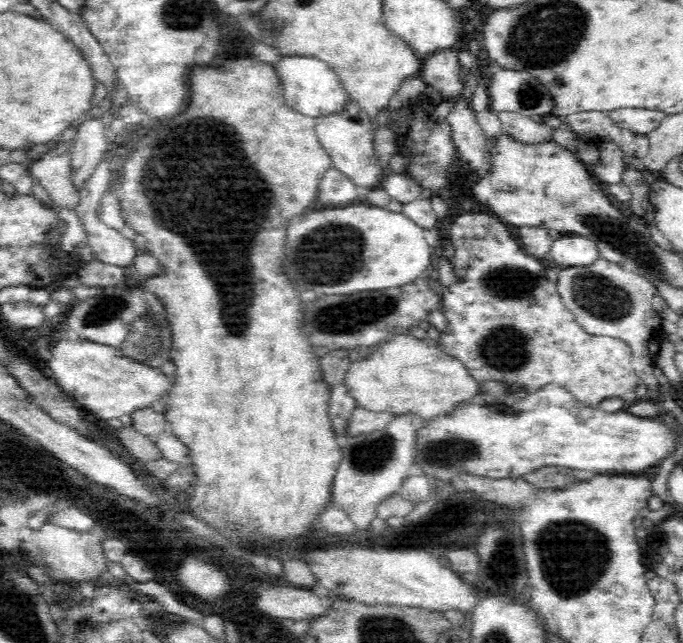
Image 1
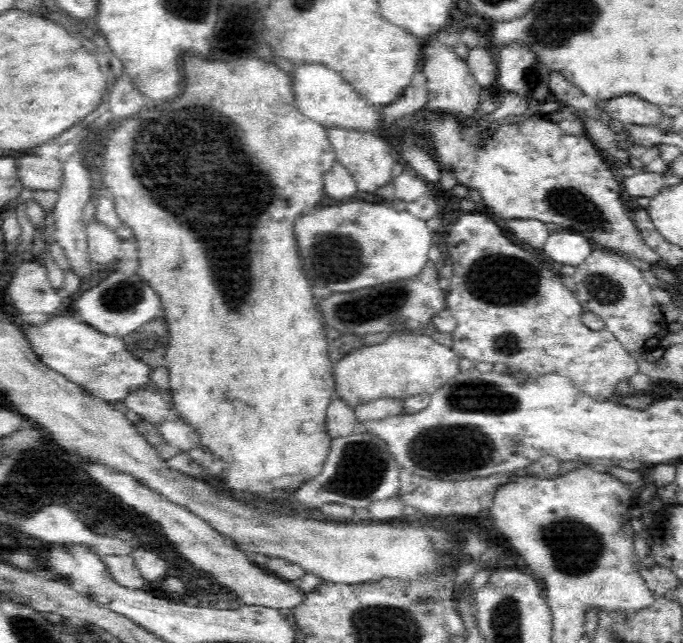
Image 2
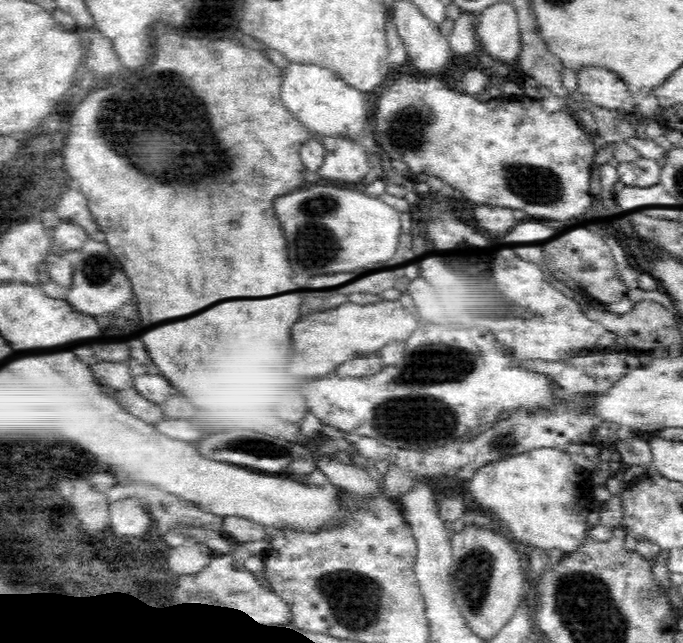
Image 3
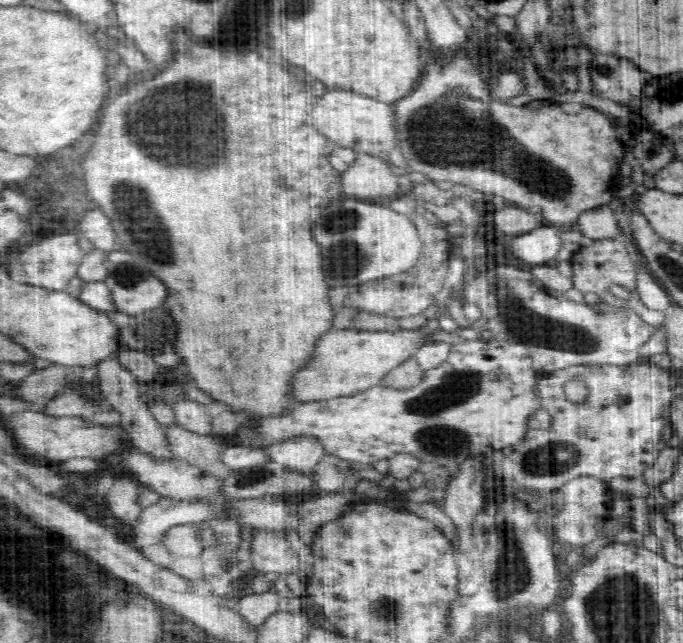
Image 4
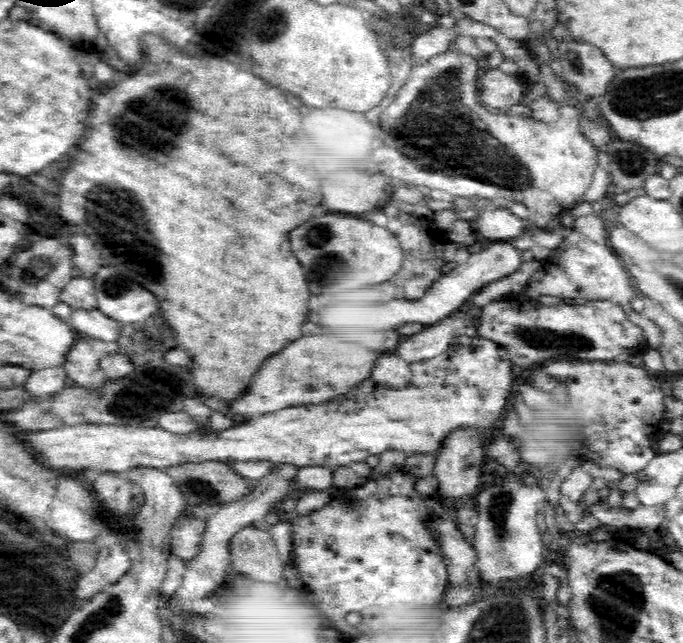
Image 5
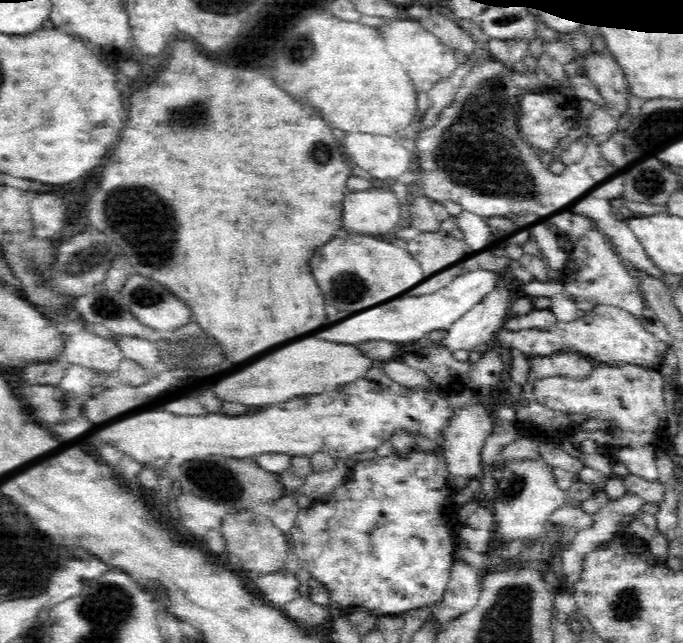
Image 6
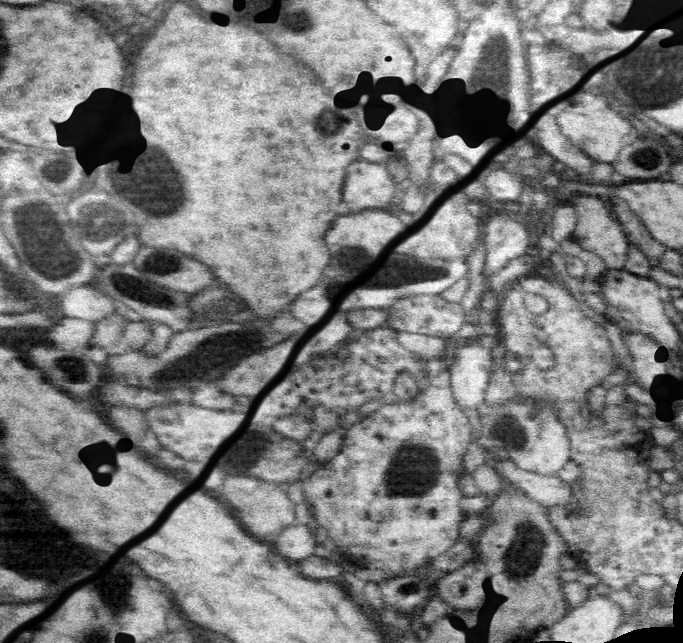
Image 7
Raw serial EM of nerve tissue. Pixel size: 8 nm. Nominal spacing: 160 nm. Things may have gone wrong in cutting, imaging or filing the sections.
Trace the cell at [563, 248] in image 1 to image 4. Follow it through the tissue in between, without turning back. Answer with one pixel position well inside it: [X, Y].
[544, 244]

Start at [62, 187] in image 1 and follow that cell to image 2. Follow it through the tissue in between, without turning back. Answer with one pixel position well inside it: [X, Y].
[34, 172]

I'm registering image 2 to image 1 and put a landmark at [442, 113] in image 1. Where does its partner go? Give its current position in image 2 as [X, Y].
[442, 113]

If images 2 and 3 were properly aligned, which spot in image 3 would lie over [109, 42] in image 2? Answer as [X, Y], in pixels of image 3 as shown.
[84, 24]

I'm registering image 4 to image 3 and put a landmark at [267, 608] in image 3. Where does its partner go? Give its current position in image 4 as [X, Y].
[303, 639]

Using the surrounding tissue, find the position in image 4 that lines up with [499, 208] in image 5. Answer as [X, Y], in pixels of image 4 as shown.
[519, 198]

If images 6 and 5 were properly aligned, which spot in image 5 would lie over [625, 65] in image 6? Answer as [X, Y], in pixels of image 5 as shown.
[592, 26]

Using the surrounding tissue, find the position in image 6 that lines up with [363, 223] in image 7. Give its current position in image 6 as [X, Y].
[355, 247]

